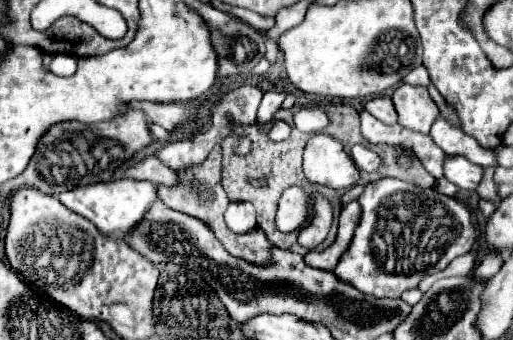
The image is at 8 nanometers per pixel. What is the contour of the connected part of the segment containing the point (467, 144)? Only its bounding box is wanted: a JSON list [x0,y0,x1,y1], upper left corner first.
[430,117,497,167]

